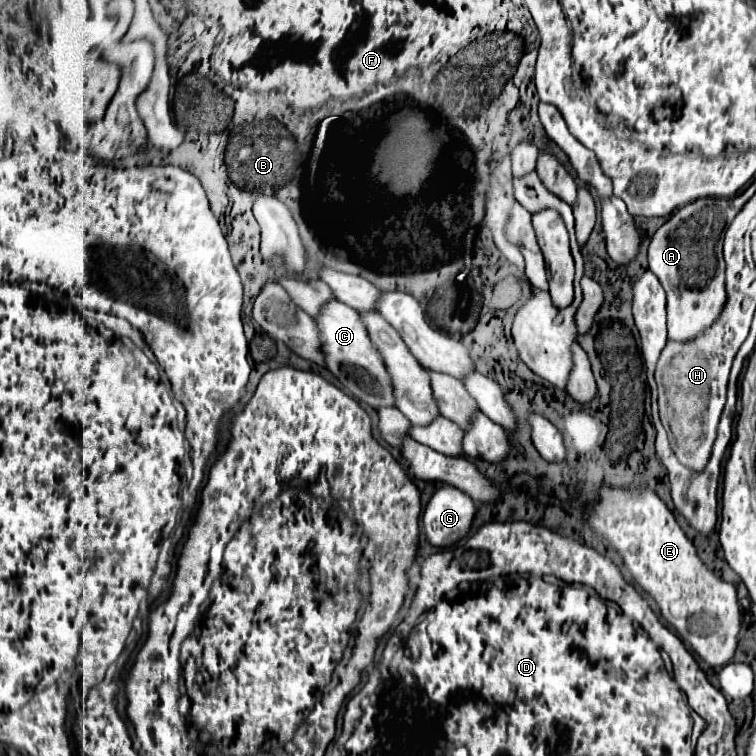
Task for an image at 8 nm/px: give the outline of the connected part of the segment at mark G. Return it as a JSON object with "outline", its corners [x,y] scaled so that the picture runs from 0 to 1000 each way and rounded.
{"outline":[[[587,642],[569,660],[558,692],[566,716],[577,724],[595,724],[614,713],[624,697],[632,671],[614,649]]]}

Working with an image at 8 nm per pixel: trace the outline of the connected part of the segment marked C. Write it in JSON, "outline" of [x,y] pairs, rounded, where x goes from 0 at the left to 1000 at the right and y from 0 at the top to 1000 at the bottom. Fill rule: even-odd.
{"outline":[[[442,396],[429,406],[426,417],[418,425],[426,440],[426,451],[429,451],[431,488],[460,515],[460,520],[468,522],[474,530],[487,533],[495,541],[524,538],[516,496],[505,480],[505,470],[500,470],[500,462],[495,459],[484,438],[484,430],[479,427],[476,414]]]}

